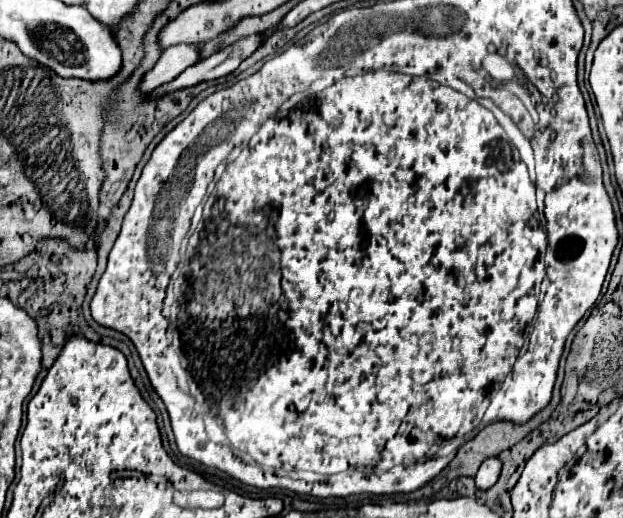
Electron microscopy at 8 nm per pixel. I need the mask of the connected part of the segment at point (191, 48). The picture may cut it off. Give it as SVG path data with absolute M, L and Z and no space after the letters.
M174 45L168 47L160 61L156 63L154 69L150 69L144 79L140 89L142 91L154 91L156 87L164 85L166 81L174 81L174 77L178 77L184 69L196 65L200 59L200 45Z

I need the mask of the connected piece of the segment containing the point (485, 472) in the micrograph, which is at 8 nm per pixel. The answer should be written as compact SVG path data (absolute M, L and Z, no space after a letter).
M488 457L480 469L478 469L478 475L476 475L476 487L478 489L490 489L498 477L500 477L500 469L502 469L502 463L498 457Z

